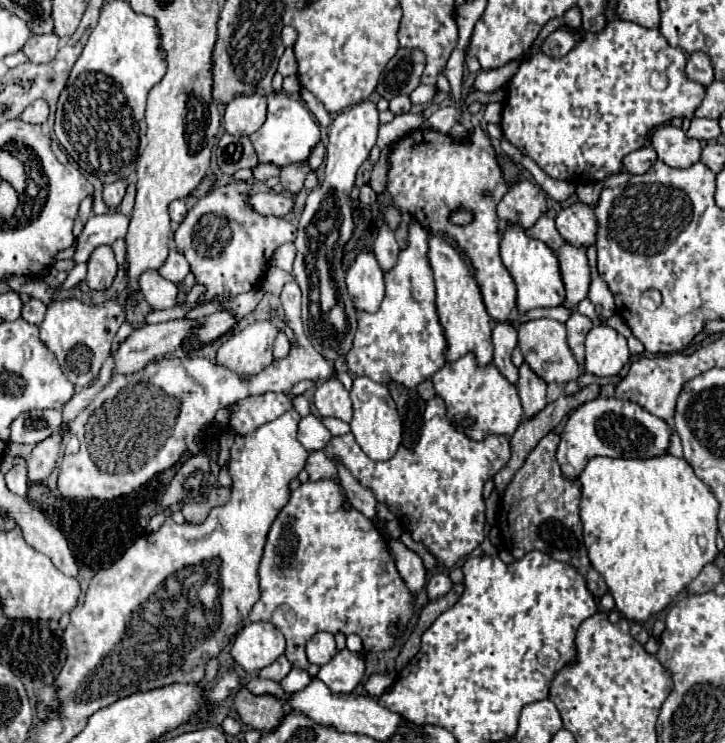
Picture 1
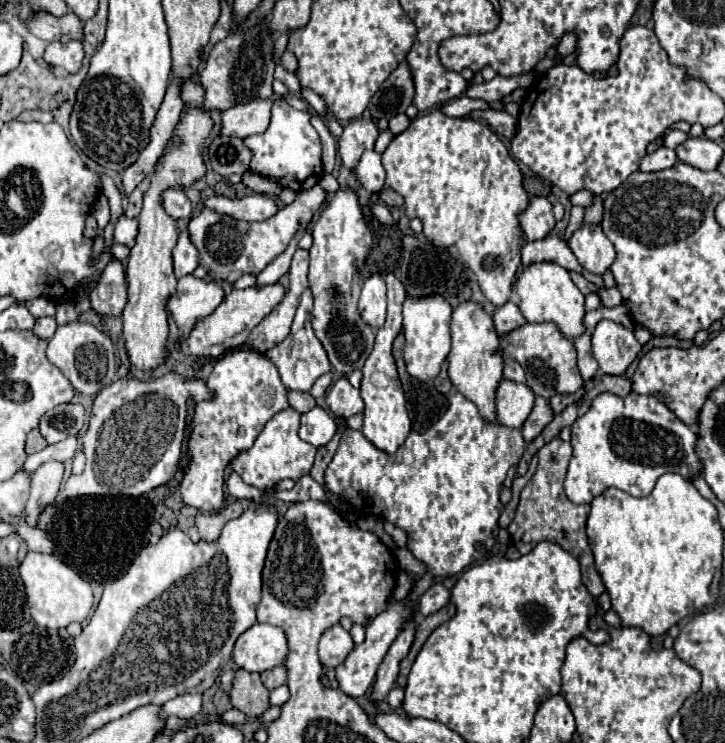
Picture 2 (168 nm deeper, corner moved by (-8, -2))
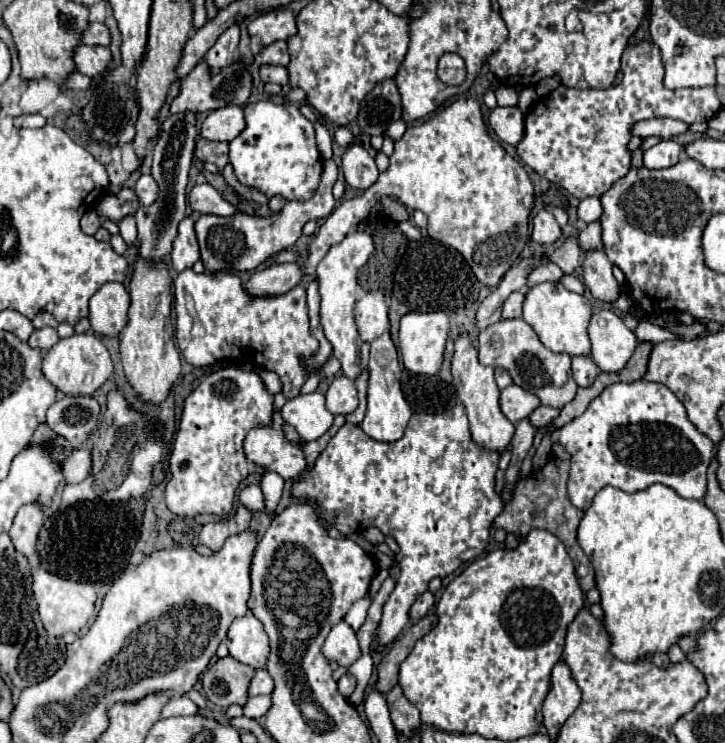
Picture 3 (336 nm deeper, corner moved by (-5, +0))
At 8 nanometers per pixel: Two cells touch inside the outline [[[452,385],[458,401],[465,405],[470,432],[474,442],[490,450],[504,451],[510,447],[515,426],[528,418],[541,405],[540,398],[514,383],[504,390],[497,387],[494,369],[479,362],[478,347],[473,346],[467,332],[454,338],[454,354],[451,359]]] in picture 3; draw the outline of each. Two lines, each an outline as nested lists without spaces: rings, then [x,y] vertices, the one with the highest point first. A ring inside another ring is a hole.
[[[467,332],[454,338],[454,354],[451,359],[452,385],[458,401],[465,405],[470,432],[474,442],[490,450],[504,451],[510,447],[516,424],[511,423],[501,412],[494,369],[479,362],[478,347],[473,346]]]
[[[514,383],[500,390],[499,405],[505,418],[513,424],[528,418],[541,405],[540,398]]]

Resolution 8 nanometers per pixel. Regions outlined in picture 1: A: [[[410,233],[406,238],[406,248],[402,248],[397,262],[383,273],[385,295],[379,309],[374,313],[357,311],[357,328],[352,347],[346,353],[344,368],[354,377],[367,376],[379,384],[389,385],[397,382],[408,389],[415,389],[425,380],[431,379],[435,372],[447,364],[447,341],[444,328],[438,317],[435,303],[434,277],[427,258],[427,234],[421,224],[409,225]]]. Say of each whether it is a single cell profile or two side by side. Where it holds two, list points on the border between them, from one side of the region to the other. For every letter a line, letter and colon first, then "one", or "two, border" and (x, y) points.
A: one

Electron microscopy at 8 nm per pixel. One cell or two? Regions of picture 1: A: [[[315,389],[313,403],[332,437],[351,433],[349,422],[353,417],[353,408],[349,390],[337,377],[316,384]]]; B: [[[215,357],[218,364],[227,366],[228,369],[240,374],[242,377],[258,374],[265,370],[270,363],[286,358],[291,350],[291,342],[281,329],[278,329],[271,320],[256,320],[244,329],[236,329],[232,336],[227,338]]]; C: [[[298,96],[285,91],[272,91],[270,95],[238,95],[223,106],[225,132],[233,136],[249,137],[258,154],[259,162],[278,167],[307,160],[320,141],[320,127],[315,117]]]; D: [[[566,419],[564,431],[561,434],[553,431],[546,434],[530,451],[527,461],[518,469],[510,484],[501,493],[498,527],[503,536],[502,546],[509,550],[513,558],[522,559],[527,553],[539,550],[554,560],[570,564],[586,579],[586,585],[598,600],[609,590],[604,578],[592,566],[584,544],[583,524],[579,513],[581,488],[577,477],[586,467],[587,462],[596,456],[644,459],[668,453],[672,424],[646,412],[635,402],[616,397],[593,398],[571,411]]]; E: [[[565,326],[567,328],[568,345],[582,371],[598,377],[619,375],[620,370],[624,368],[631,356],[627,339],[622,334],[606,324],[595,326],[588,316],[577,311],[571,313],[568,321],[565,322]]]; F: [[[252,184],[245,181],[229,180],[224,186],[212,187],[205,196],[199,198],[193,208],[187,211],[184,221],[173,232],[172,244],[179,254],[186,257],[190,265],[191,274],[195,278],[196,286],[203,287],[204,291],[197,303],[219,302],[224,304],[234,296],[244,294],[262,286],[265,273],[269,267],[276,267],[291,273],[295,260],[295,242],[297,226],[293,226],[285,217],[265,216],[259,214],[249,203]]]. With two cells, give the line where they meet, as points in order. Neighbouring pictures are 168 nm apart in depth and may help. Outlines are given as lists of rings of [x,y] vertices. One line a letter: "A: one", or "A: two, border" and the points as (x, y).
A: two, border (321, 418), (332, 416), (348, 423)
B: two, border (281, 331), (273, 341), (272, 355), (275, 358)
C: two, border (267, 96), (265, 120), (249, 137)
D: two, border (561, 434), (555, 455), (557, 464), (567, 477), (576, 479)
E: two, border (594, 325), (585, 335), (582, 369)
F: two, border (292, 243), (282, 243), (271, 255), (269, 266)

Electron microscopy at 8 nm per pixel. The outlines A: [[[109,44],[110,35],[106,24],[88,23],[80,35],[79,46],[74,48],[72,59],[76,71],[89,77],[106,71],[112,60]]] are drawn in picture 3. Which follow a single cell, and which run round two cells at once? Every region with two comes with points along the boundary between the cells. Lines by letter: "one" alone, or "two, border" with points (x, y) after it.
A: two, border (80, 43), (99, 44), (107, 47)

